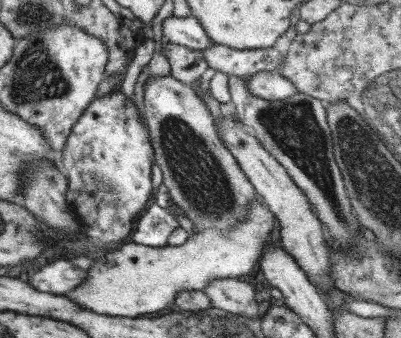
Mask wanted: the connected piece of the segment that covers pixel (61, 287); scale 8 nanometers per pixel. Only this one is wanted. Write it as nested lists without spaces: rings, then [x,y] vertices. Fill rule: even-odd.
[[[66,259],[47,260],[43,267],[30,271],[27,284],[35,290],[51,294],[64,295],[75,289],[83,277],[87,279],[87,272],[79,269]]]

